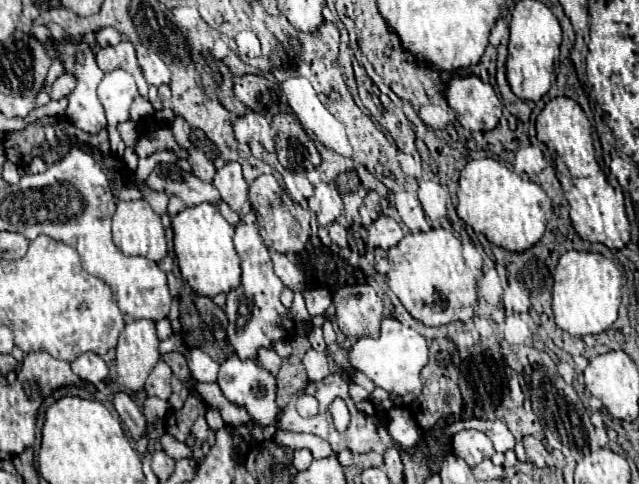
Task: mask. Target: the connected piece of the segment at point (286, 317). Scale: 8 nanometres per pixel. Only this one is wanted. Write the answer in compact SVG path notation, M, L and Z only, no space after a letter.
M254 211L244 215L242 221L238 223L234 235L234 247L240 257L242 283L238 289L228 293L228 301L224 305L224 313L230 321L226 333L232 349L240 359L256 359L260 347L272 349L274 341L290 337L288 323L292 323L292 319L290 319L290 311L280 303L280 293L284 289L284 283L272 271L270 253L258 233Z

